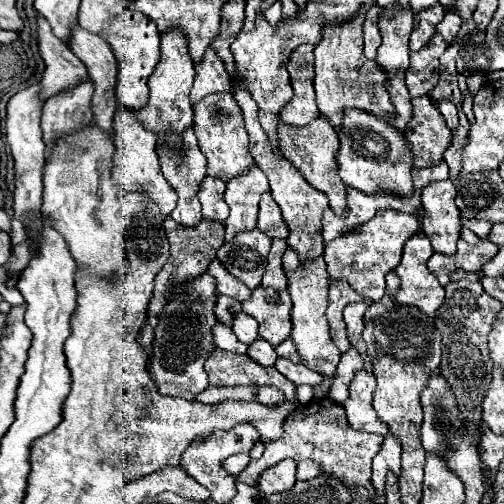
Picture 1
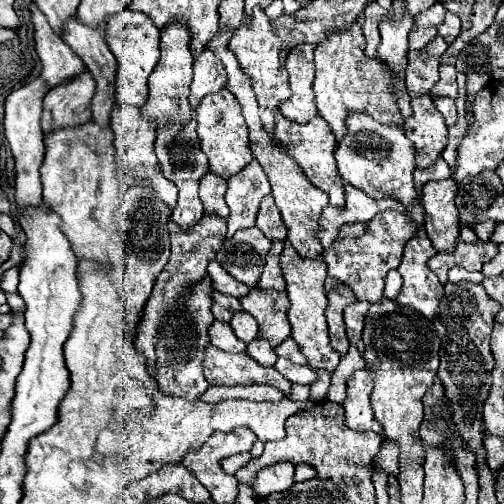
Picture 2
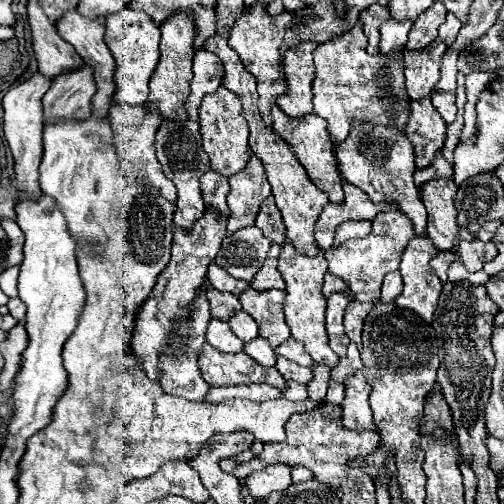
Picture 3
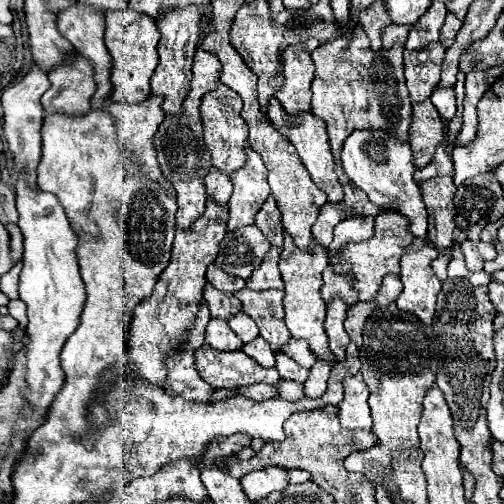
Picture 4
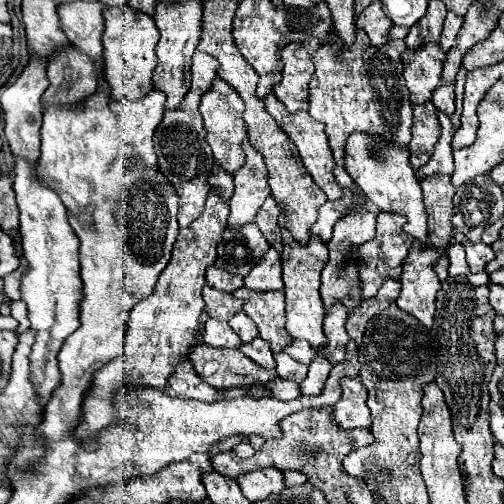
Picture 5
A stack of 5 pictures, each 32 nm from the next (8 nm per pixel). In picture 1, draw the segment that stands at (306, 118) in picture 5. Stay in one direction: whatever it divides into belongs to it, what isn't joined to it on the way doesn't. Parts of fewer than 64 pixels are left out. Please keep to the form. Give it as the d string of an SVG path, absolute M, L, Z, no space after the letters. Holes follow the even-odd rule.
M322 118L312 120L312 124L304 126L304 128L288 128L286 124L280 122L280 142L282 142L280 148L284 152L284 158L288 158L294 164L294 168L304 176L304 180L310 186L314 186L316 190L320 190L328 196L330 208L336 212L336 216L346 216L348 214L346 186L338 176L340 142L338 142L338 134L334 132L334 128Z

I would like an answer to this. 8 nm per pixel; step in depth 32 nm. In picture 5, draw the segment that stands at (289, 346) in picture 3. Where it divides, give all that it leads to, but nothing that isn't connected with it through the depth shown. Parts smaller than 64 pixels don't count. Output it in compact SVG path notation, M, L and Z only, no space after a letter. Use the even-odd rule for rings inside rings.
M304 342L304 348L290 348L290 346L286 346L284 348L284 352L288 354L288 356L292 356L292 358L296 358L300 364L304 364L304 366L308 366L310 362L312 362L312 358L314 358L314 352L308 348L308 342Z

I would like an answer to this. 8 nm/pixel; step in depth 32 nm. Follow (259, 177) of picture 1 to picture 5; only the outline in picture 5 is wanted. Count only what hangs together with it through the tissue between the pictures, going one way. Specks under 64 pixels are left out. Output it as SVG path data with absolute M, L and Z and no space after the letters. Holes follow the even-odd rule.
M248 140L244 142L244 152L246 152L246 164L232 174L236 188L234 188L232 198L228 200L228 206L230 206L228 226L230 228L254 222L258 208L270 196L268 170L260 152L252 150Z

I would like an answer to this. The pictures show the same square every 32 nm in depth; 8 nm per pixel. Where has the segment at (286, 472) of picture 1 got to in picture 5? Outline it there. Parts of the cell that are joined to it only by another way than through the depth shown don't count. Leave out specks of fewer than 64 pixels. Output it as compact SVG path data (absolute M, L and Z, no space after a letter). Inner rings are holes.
M276 468L252 470L252 472L246 472L246 474L240 474L236 480L238 480L244 496L250 502L264 500L272 492L284 490L284 474L280 470L276 470Z

